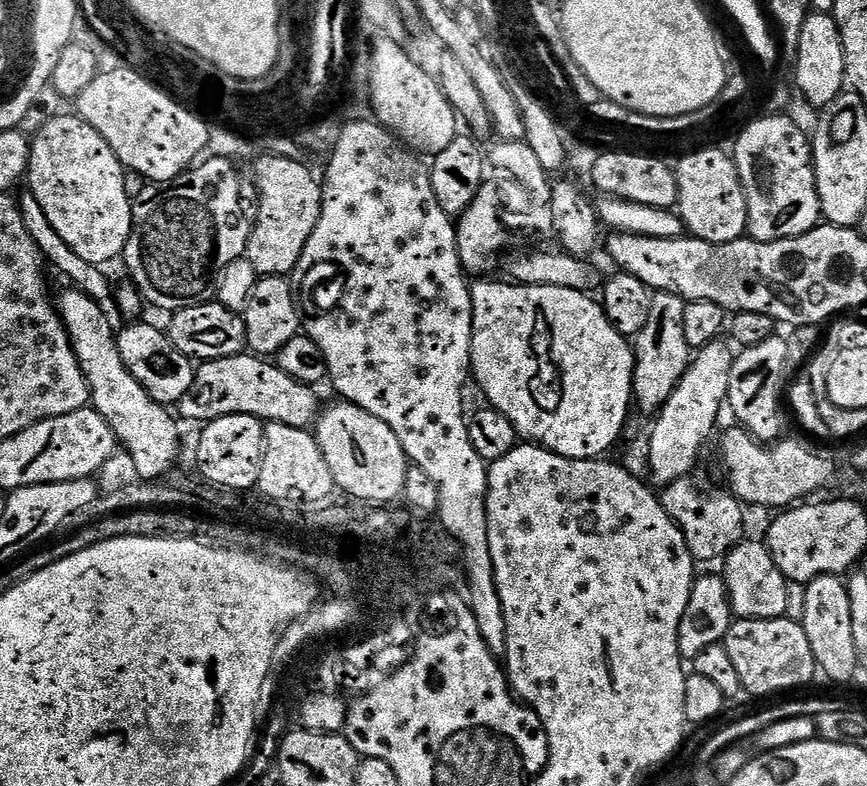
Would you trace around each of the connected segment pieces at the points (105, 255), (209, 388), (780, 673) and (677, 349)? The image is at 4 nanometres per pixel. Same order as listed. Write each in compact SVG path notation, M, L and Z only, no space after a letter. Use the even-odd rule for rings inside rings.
M75 114L46 121L30 143L27 191L38 200L50 226L74 254L88 263L107 266L123 253L132 229L134 200L124 185L124 165L106 138Z
M255 354L227 356L205 360L195 369L193 385L180 399L178 412L181 412L181 417L184 415L188 420L199 422L217 420L230 414L250 414L265 422L311 429L322 411L316 391L313 385L298 382L275 362Z
M779 616L769 620L733 619L729 632L722 641L726 654L734 661L738 669L740 687L752 696L768 696L771 692L784 692L787 688L800 688L818 676L814 650L810 646L810 638L806 638L806 630L799 619L792 620L788 616Z
M656 292L650 306L650 319L642 326L634 340L636 369L632 375L632 395L635 407L644 412L659 413L660 408L674 394L682 374L686 374L694 350L686 342L682 327L685 300L669 292Z

